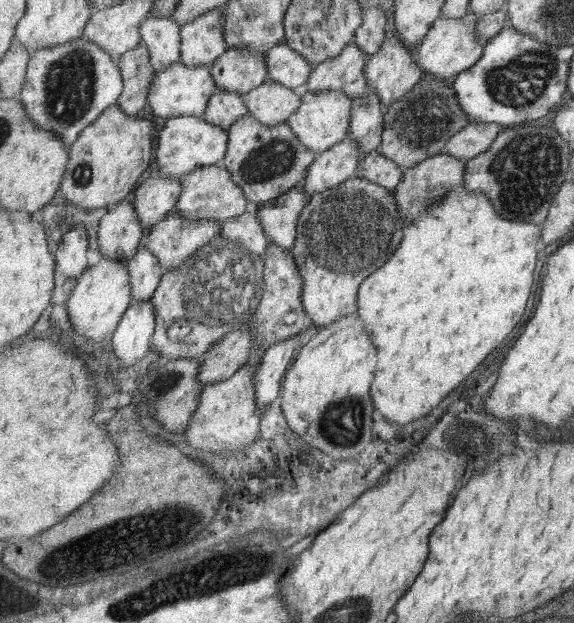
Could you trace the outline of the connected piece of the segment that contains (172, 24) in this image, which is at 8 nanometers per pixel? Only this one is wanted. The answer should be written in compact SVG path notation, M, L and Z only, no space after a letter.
M172 16L148 17L142 25L142 43L151 51L151 63L157 73L169 69L181 59L181 25Z

